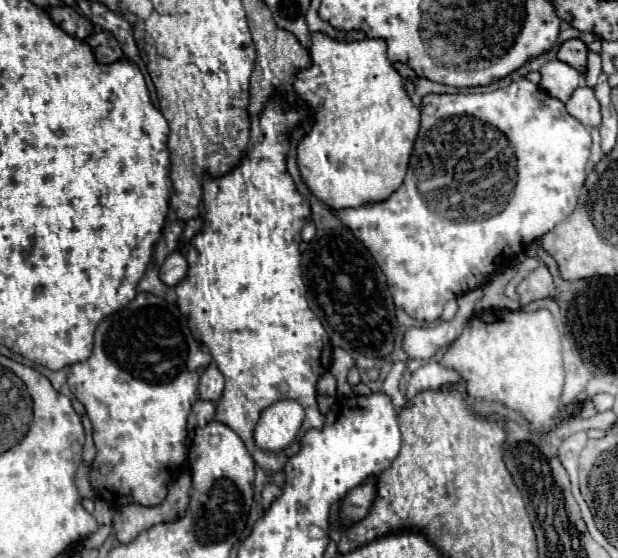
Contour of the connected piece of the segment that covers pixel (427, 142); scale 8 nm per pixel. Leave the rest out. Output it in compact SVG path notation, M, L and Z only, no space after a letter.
M529 79L513 81L509 87L495 89L491 93L467 93L467 95L463 95L463 93L443 93L443 95L429 93L421 99L421 133L417 135L415 149L413 149L415 157L419 159L417 167L409 167L403 185L387 201L375 203L375 205L363 205L363 207L355 207L355 209L343 209L337 213L337 217L371 251L371 255L375 255L375 261L379 263L381 271L387 277L387 285L389 285L393 303L417 321L437 321L441 317L443 305L449 299L457 299L459 295L485 285L495 273L507 269L511 259L517 257L521 251L525 251L525 245L529 245L531 241L535 241L541 235L545 235L547 231L551 231L557 223L561 223L563 219L567 219L575 211L579 191L581 191L585 177L587 177L585 167L587 167L587 159L589 159L589 149L591 149L591 137L589 137L587 127L581 125L575 117L571 117L559 99L549 97L539 85L531 83Z

